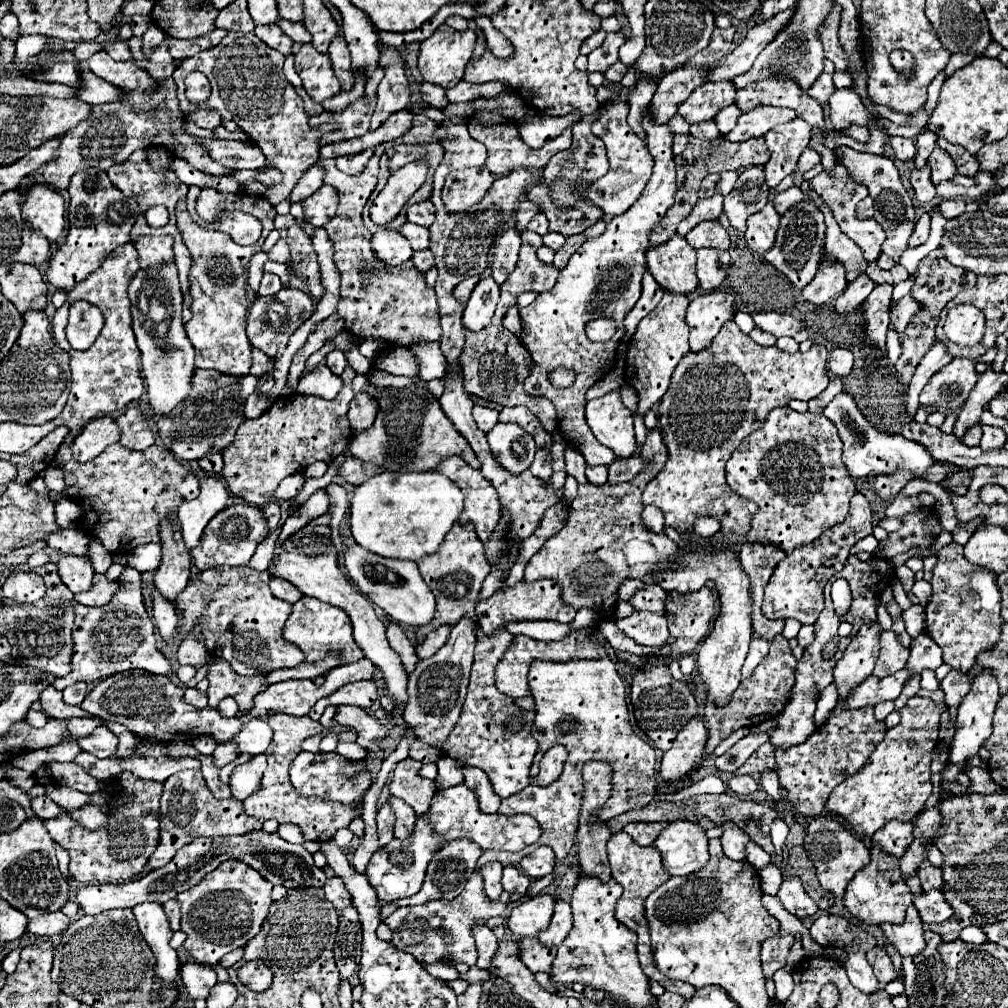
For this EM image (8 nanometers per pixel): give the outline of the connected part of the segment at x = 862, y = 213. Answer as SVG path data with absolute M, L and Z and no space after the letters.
M865 197L863 201L859 201L857 205L857 217L861 219L867 219L867 217L873 217L875 209L873 209L873 199L871 197Z

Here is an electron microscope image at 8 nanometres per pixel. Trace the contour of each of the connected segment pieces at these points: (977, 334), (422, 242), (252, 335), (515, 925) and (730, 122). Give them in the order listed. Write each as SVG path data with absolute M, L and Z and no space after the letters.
M955 305L945 321L945 335L959 347L975 347L985 335L987 319L975 305Z
M405 223L401 229L399 229L409 241L411 241L411 247L413 251L423 251L423 249L429 249L429 229L427 227L417 227L413 223Z
M283 287L275 295L257 297L253 307L249 309L247 337L253 347L261 349L265 355L269 355L273 361L277 361L283 355L289 337L313 315L313 311L315 311L315 305L313 305L311 297L293 287Z
M537 895L533 899L527 899L511 911L507 927L517 939L537 937L549 927L549 921L553 917L553 907L555 899L551 895Z
M729 105L727 109L721 109L721 113L717 113L717 117L715 117L715 123L717 123L719 131L723 135L727 135L737 125L739 115L741 115L741 109L737 105Z

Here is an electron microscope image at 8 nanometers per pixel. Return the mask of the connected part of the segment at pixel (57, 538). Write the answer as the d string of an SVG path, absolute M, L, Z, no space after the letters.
M59 529L57 533L51 533L51 537L47 537L45 541L51 549L57 549L63 555L87 557L89 551L89 535L81 533L79 529Z

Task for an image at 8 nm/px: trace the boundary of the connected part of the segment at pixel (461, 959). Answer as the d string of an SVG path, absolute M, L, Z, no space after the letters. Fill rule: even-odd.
M475 871L467 883L461 895L455 899L439 899L439 901L427 901L417 907L399 907L395 913L385 917L383 921L391 925L393 931L393 945L405 953L411 953L417 957L417 961L425 965L433 963L445 963L445 957L449 957L449 965L477 963L477 947L473 937L473 927L479 923L487 923L489 917L497 917L505 913L507 905L501 905L499 901L493 903L485 897L483 891L483 877L479 871ZM445 935L451 935L451 943L445 943Z

